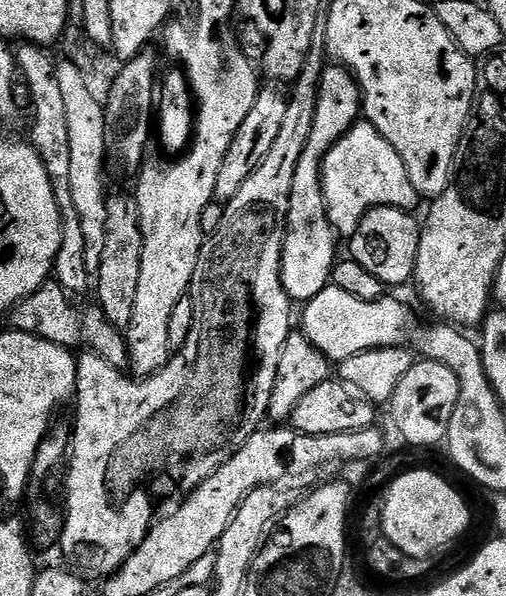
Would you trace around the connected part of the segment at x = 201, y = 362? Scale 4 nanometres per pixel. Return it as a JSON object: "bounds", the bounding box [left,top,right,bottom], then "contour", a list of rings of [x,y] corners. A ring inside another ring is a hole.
{"bounds":[60,16,328,580],"contour":[[[319,16],[316,20],[316,32],[312,36],[312,44],[309,52],[306,53],[306,63],[302,65],[302,71],[292,83],[292,89],[289,91],[288,101],[286,103],[286,111],[284,112],[284,125],[280,127],[280,132],[276,135],[276,140],[272,144],[272,148],[268,148],[268,156],[264,156],[264,160],[260,160],[260,164],[256,168],[256,172],[252,172],[252,176],[248,176],[248,180],[244,180],[244,184],[240,184],[240,192],[236,192],[236,196],[232,196],[232,200],[225,203],[223,209],[223,219],[220,220],[219,228],[214,234],[209,235],[203,241],[202,251],[196,260],[196,272],[190,281],[188,296],[194,301],[194,323],[192,324],[192,332],[188,332],[188,340],[182,345],[181,350],[177,351],[171,357],[170,361],[162,367],[161,370],[151,374],[145,380],[133,380],[129,382],[123,371],[116,369],[112,364],[108,364],[106,358],[100,357],[93,352],[82,352],[77,355],[76,361],[76,384],[74,385],[74,394],[76,401],[74,406],[74,422],[72,421],[72,441],[70,444],[70,452],[68,455],[68,469],[66,474],[66,506],[64,505],[64,521],[62,524],[62,537],[60,539],[60,551],[67,558],[69,569],[73,573],[81,576],[83,579],[98,578],[97,580],[105,580],[114,574],[126,562],[128,556],[136,549],[143,540],[146,539],[146,533],[150,531],[150,527],[156,521],[154,513],[157,510],[166,512],[173,511],[182,505],[183,501],[190,497],[190,493],[202,483],[208,480],[208,476],[212,476],[212,472],[216,472],[219,468],[236,453],[259,428],[252,428],[254,422],[242,422],[242,412],[240,412],[240,388],[242,388],[242,380],[236,378],[236,374],[242,374],[242,364],[244,364],[244,350],[246,350],[246,326],[248,326],[248,284],[252,280],[252,276],[256,276],[254,272],[258,270],[258,262],[260,258],[266,258],[266,250],[268,252],[282,252],[284,244],[284,236],[286,235],[286,221],[288,220],[288,212],[290,211],[290,197],[292,196],[292,180],[296,180],[296,168],[300,164],[300,156],[304,156],[306,145],[308,144],[308,136],[312,134],[312,120],[316,116],[316,100],[318,99],[318,85],[320,84],[320,76],[322,71],[328,65],[328,55],[326,52],[326,20],[325,17]]]}

